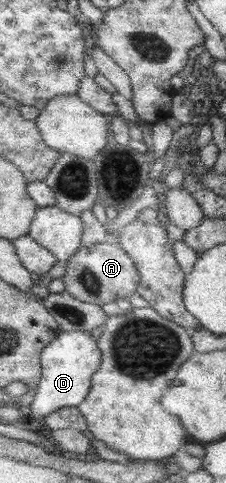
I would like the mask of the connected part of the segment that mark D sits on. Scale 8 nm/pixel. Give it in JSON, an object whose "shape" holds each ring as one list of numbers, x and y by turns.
{"shape":[[84,330,62,331,43,350,41,381,37,386,33,403,26,408,30,417,44,419,57,410,79,407,85,401,92,388,93,377,98,373,102,363,102,350,98,341,88,333]]}

